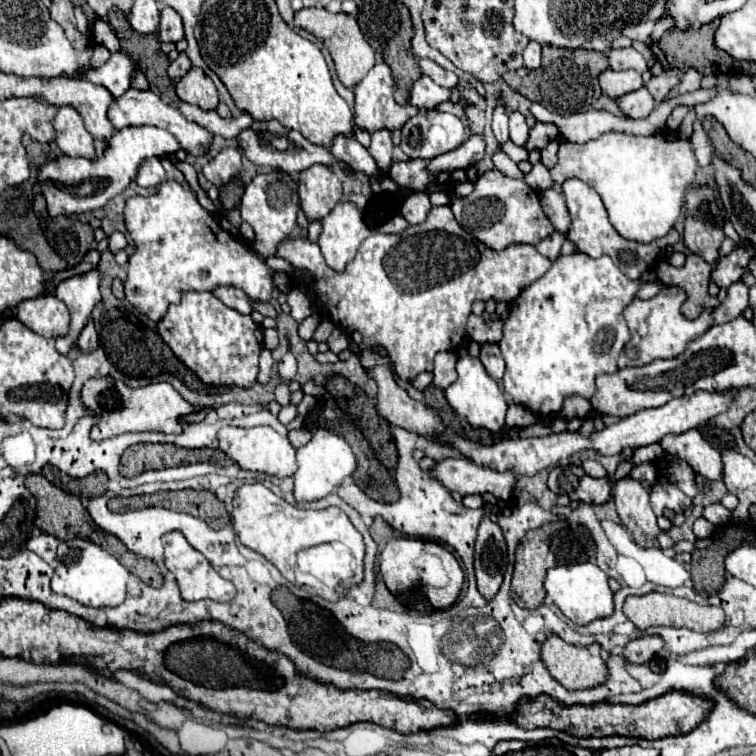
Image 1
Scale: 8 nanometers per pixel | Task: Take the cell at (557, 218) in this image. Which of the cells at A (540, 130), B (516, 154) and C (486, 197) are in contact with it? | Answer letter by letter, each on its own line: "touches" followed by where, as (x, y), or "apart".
A: apart
B: apart
C: touches (544, 213)

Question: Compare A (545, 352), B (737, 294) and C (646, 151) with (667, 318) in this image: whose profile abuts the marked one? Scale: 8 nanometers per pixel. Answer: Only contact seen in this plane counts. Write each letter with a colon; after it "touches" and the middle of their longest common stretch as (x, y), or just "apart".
A: touches (628, 330)
B: touches (712, 317)
C: apart

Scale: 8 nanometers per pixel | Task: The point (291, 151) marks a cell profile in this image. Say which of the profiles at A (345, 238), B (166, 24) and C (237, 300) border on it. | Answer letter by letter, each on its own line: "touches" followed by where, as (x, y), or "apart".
A: apart
B: apart
C: apart

